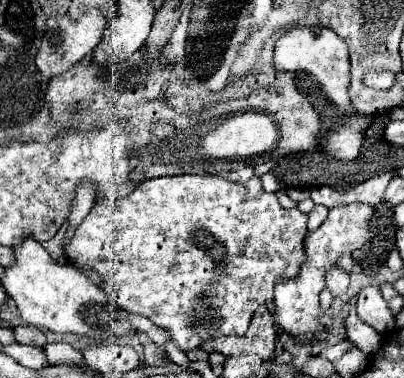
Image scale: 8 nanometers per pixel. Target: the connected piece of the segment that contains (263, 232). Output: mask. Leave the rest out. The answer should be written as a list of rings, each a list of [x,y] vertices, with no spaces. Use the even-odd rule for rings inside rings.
[[[217,175],[155,177],[139,183],[127,197],[111,197],[103,191],[113,185],[119,184],[104,183],[98,189],[97,203],[77,227],[67,255],[75,263],[99,271],[105,279],[103,289],[121,309],[149,317],[155,325],[169,329],[181,351],[197,347],[209,337],[245,335],[257,307],[273,299],[275,281],[293,277],[299,271],[303,239],[307,235],[307,215],[299,209],[283,209],[275,193],[267,193],[261,187],[259,177],[251,177],[243,185]],[[199,231],[213,239],[213,253],[207,243],[197,241],[195,233]],[[201,301],[207,301],[203,313],[197,311]],[[205,317],[209,317],[207,323],[203,323]]]

